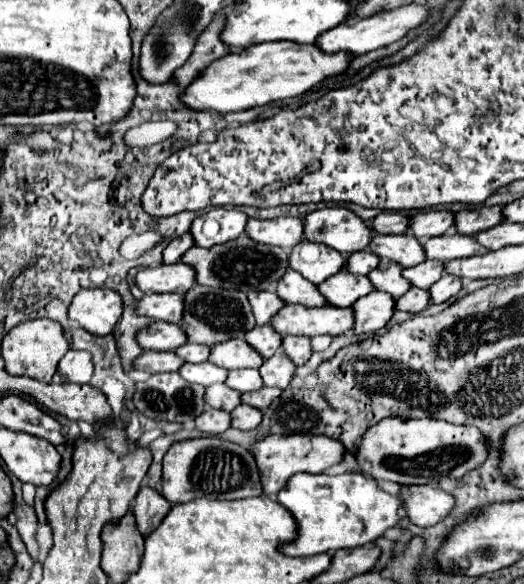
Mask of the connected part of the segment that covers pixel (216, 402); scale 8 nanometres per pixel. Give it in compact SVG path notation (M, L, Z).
M213 384L213 386L207 386L207 388L205 388L203 400L205 400L205 404L211 406L211 408L219 408L219 410L231 412L237 404L241 404L239 396L241 396L239 392L227 388L225 384Z

